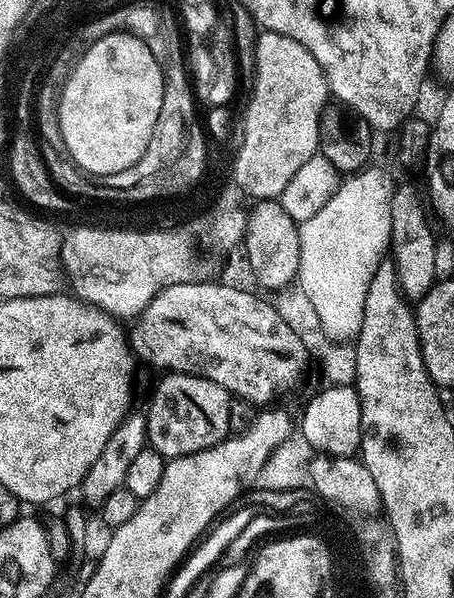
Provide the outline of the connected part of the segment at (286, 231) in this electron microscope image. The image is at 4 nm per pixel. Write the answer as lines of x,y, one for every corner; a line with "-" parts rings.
260,199
250,209
245,227
242,253
248,256
248,265
256,281
264,289
284,289
297,280
300,262
300,226
280,206
279,200

